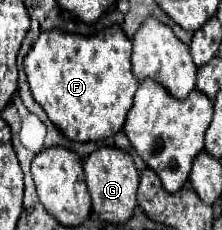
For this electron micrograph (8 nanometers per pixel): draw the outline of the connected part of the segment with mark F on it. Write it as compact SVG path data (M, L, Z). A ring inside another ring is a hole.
M118 24L96 36L46 30L24 58L24 72L34 100L44 108L50 122L76 142L94 142L122 130L138 82L130 66L132 42Z

